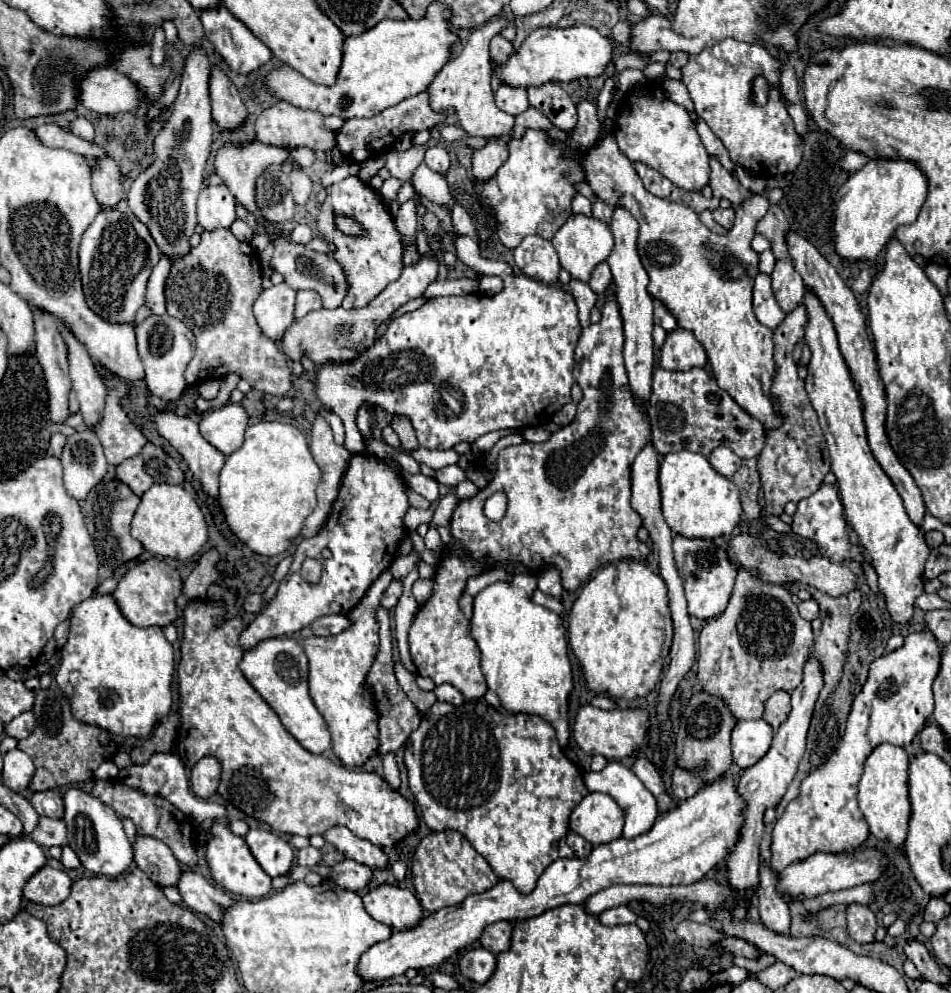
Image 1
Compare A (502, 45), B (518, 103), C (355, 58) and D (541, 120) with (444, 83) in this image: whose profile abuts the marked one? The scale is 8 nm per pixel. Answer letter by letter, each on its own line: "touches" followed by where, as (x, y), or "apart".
A: touches (489, 45)
B: touches (500, 108)
C: touches (439, 71)
D: touches (511, 129)

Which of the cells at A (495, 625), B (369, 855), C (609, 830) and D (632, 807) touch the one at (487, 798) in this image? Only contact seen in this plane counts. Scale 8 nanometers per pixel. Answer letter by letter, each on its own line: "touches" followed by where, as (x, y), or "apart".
A: touches (540, 717)
B: apart
C: touches (572, 811)
D: touches (583, 779)

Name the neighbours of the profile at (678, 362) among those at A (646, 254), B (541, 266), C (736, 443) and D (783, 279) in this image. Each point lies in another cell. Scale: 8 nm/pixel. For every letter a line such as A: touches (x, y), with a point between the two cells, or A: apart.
A: touches (696, 340)
B: apart
C: touches (680, 370)
D: apart

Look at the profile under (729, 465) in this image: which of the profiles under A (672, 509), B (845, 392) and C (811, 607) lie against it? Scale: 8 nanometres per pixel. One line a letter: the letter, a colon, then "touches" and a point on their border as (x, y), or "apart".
A: touches (716, 470)
B: apart
C: apart

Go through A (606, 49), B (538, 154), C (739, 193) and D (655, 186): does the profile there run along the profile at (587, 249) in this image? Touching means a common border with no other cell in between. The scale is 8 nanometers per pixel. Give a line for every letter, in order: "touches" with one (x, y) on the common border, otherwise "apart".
A: apart
B: touches (561, 225)
C: apart
D: apart

